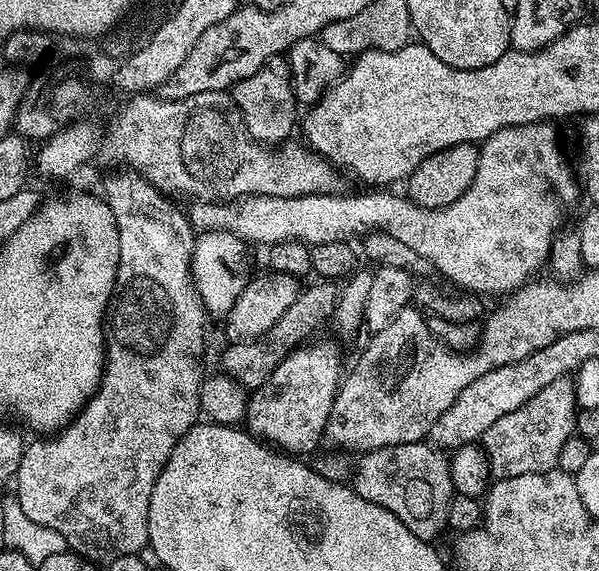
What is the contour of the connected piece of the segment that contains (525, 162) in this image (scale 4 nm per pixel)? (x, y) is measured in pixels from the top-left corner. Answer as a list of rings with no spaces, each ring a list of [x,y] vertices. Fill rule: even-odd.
[[[550,121],[534,122],[533,124],[525,124],[524,126],[510,126],[509,128],[501,128],[501,132],[497,132],[493,136],[486,138],[479,146],[479,159],[477,160],[477,176],[473,176],[473,184],[466,190],[461,197],[453,200],[453,204],[449,204],[445,208],[421,208],[412,202],[410,198],[402,193],[390,194],[392,191],[387,188],[371,188],[366,192],[368,194],[342,194],[336,192],[334,194],[302,194],[301,196],[293,196],[292,198],[282,198],[281,196],[269,196],[268,194],[245,194],[242,198],[236,198],[230,202],[201,202],[192,201],[191,214],[189,213],[189,221],[196,231],[210,232],[212,230],[223,230],[227,234],[237,236],[242,242],[259,246],[275,246],[278,242],[304,242],[307,248],[316,246],[317,244],[333,244],[334,242],[345,242],[354,239],[354,234],[358,236],[366,235],[368,232],[380,230],[389,236],[393,236],[393,240],[401,240],[401,244],[411,249],[415,253],[416,259],[428,262],[435,270],[440,270],[445,277],[451,282],[456,282],[459,286],[464,286],[464,291],[470,292],[472,295],[479,294],[503,294],[510,295],[521,286],[526,286],[536,277],[535,274],[548,261],[551,250],[551,242],[556,235],[559,221],[563,218],[563,209],[571,206],[575,202],[575,197],[580,197],[581,190],[577,185],[576,179],[567,171],[567,162],[563,159],[563,154],[559,151],[559,138],[555,135],[555,130]]]

